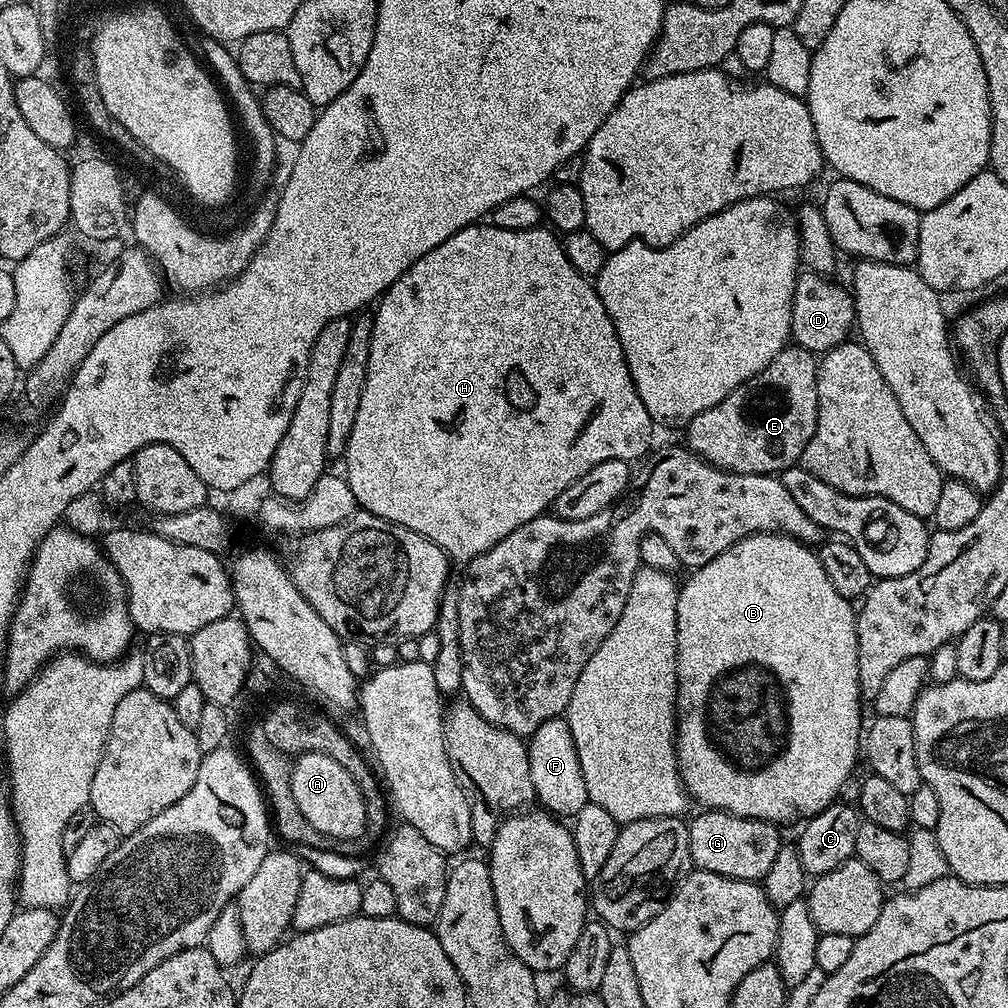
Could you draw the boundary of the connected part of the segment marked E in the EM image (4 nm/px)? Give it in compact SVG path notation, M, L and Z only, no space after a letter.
M786 346L754 378L742 382L718 406L702 410L686 426L686 444L708 464L724 468L728 472L742 474L780 474L785 469L795 468L801 463L806 442L814 434L818 422L818 390L816 389L817 357L804 348Z

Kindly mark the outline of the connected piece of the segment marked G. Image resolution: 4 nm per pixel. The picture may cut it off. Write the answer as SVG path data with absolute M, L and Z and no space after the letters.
M704 810L701 813L701 816L694 817L688 824L688 841L690 842L693 865L699 871L722 874L726 878L753 882L763 881L771 864L774 863L774 857L778 855L778 850L782 847L781 829L777 825L771 824L769 820L755 820L754 818L735 816L729 812L715 810Z

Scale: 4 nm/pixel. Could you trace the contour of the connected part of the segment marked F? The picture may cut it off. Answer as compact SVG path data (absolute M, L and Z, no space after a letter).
M557 718L542 722L532 736L527 737L528 757L530 758L530 782L536 791L535 799L541 800L543 807L557 818L574 818L582 806L590 803L586 794L586 781L582 778L582 766L578 762L578 750L574 746L574 738L570 734L567 719Z

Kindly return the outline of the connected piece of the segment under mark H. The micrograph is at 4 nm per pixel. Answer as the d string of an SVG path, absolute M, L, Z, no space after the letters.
M477 222L466 226L462 230L458 230L458 234L446 238L446 242L442 242L442 246L434 246L434 250L430 250L430 254L418 258L418 262L414 262L414 266L410 266L410 270L403 272L388 287L387 292L380 297L378 307L380 309L372 316L370 362L366 370L366 386L360 395L358 414L354 414L354 430L350 430L348 444L342 453L345 468L343 471L346 473L350 490L354 490L357 505L363 511L374 514L378 518L386 518L398 526L406 526L406 530L414 530L418 534L422 534L427 540L438 545L453 561L467 562L472 560L478 554L482 554L498 542L502 542L502 538L506 538L506 534L514 534L514 530L518 530L518 526L526 526L526 522L545 515L555 505L558 494L562 494L562 490L566 490L566 486L570 486L570 482L582 478L582 474L586 474L586 470L594 470L594 466L598 466L598 462L606 462L607 460L635 462L639 456L649 454L651 449L650 430L653 419L646 410L646 406L642 406L642 398L638 398L638 390L630 378L630 370L626 366L626 358L622 354L622 346L612 325L612 319L606 314L606 306L602 306L600 295L597 294L593 281L587 276L578 274L578 270L574 270L574 266L570 266L570 258L566 258L561 237L555 231L544 226L527 228L526 230L510 230L509 228L498 228L491 222Z

